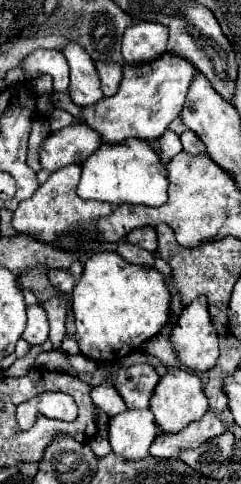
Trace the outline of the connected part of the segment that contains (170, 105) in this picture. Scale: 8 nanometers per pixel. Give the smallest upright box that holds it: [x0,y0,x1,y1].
[78,53,196,143]

